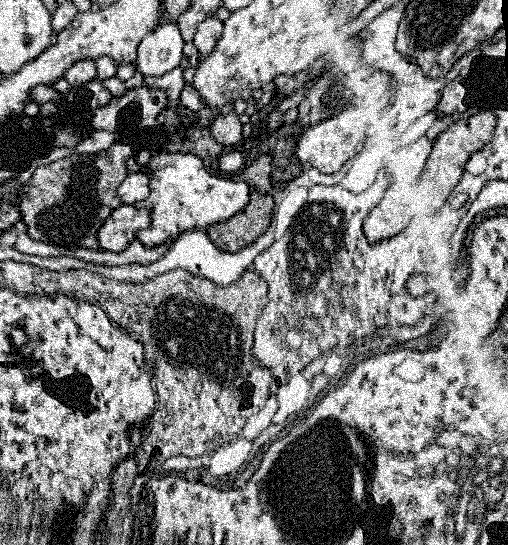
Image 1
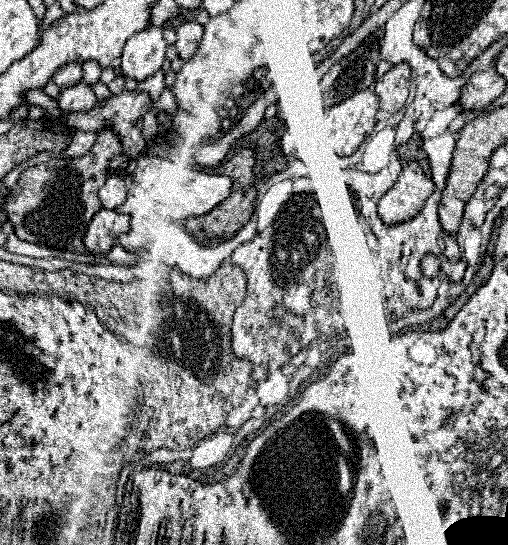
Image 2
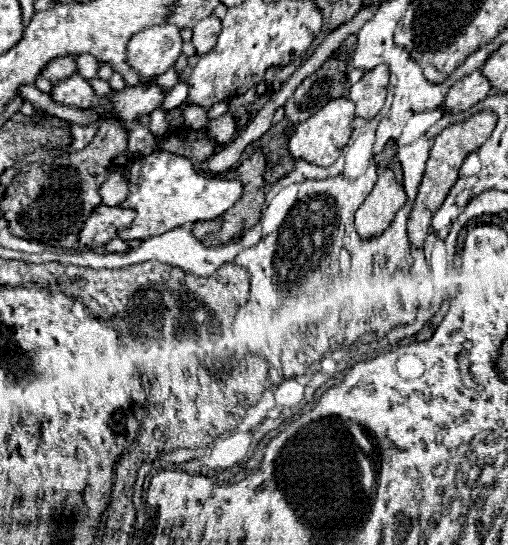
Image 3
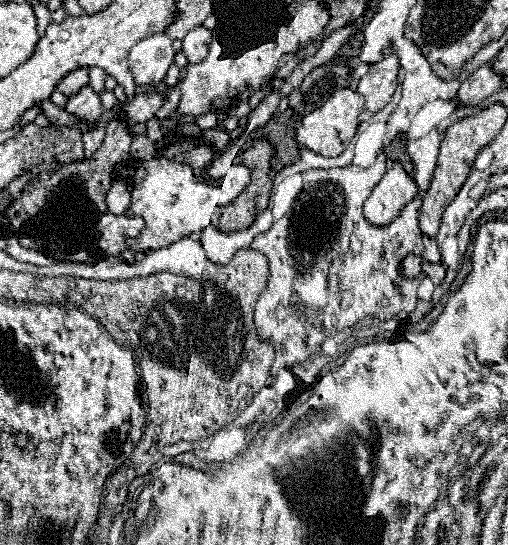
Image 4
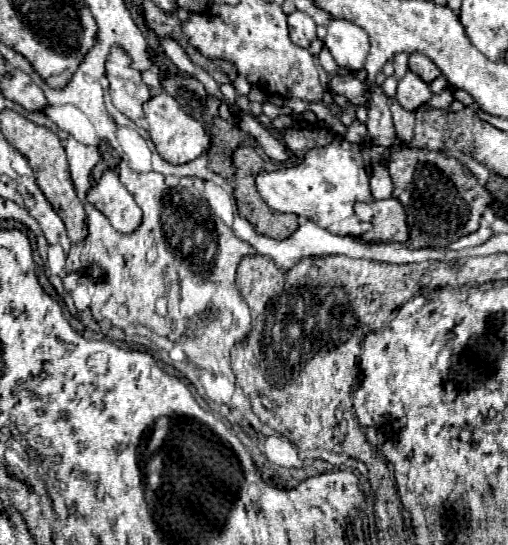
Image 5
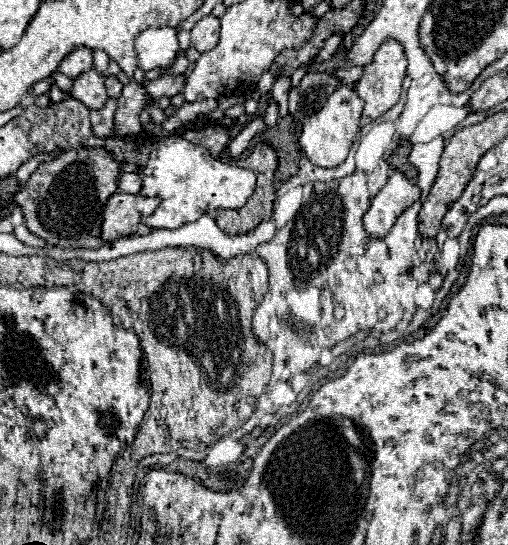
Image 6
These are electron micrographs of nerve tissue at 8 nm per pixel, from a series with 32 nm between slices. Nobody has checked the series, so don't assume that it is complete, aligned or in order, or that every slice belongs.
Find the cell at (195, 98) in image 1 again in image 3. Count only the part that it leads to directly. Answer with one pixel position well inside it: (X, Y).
(178, 97)

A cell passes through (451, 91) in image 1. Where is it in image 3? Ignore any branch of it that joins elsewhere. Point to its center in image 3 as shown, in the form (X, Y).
(473, 89)

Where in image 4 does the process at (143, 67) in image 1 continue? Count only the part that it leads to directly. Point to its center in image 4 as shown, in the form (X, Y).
(149, 61)

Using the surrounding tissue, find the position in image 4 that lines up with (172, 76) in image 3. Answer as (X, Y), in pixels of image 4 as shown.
(165, 85)

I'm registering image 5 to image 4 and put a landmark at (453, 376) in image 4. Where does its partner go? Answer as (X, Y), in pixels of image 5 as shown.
(62, 392)

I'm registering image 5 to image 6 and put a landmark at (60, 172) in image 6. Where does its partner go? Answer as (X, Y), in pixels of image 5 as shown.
(444, 173)

